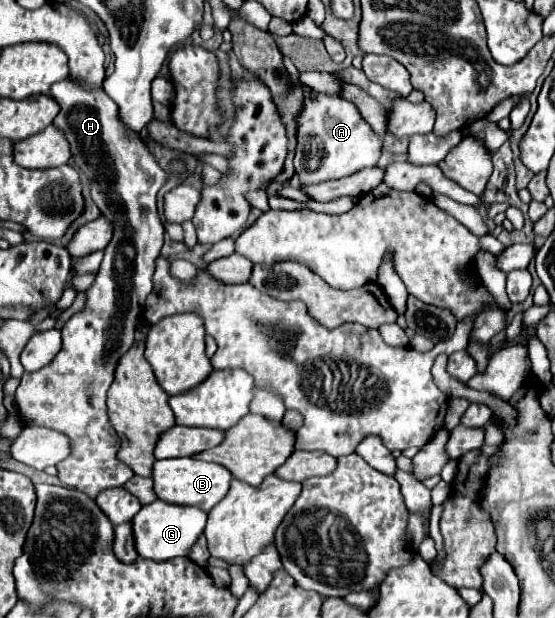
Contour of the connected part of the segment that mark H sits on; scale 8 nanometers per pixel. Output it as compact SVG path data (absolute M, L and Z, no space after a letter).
M66 78L56 82L50 88L50 96L60 104L60 112L54 118L54 126L60 128L66 140L70 142L74 166L90 182L90 196L98 204L102 216L110 220L114 236L110 240L110 246L104 248L104 260L98 270L98 278L88 290L88 302L86 302L88 306L82 312L76 312L64 324L62 350L56 354L56 358L38 372L24 372L20 386L16 390L16 404L18 404L20 418L26 426L46 426L68 436L70 456L56 466L58 480L62 486L76 488L88 494L90 498L96 498L98 492L106 488L124 486L134 476L134 472L116 458L116 452L120 448L120 438L106 416L106 390L112 384L112 374L118 364L118 358L134 342L136 324L142 316L144 302L152 292L154 264L156 264L156 258L160 256L162 236L164 236L164 228L156 212L156 194L160 186L168 180L168 172L156 164L154 156L150 154L142 138L134 130L126 128L126 124L120 118L118 106L104 92L82 90L72 78Z

